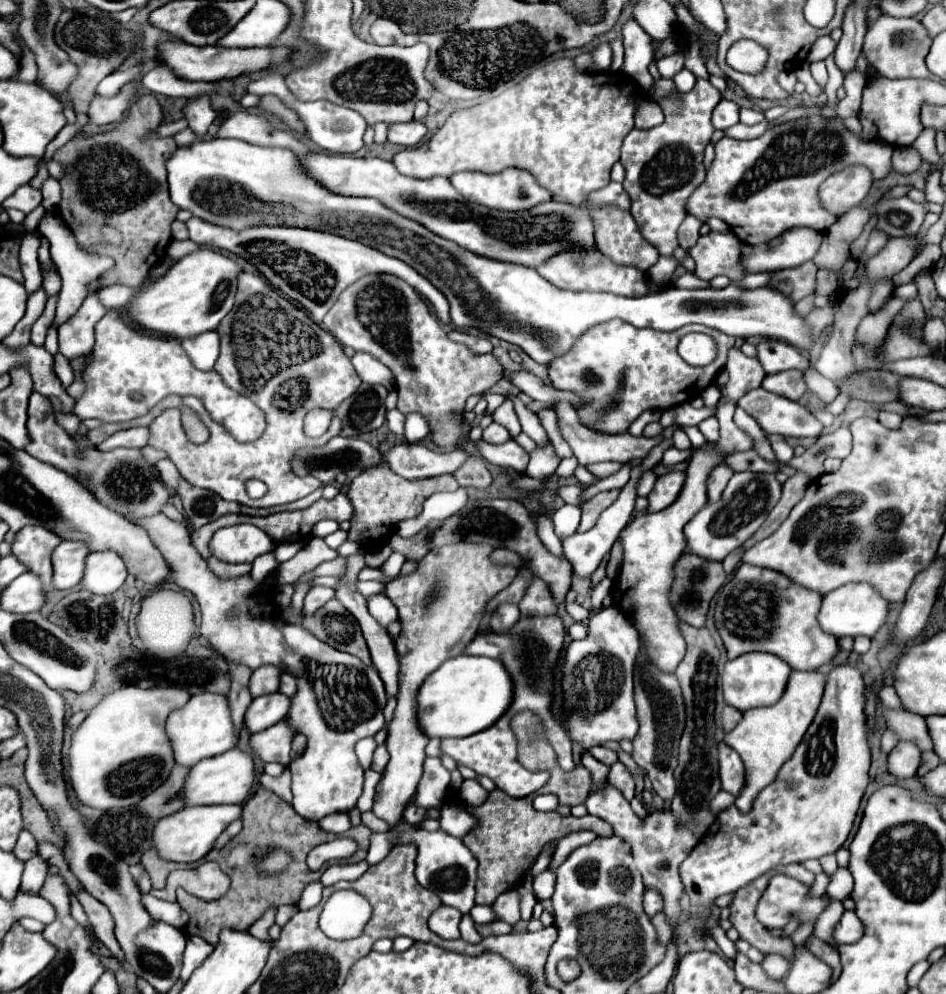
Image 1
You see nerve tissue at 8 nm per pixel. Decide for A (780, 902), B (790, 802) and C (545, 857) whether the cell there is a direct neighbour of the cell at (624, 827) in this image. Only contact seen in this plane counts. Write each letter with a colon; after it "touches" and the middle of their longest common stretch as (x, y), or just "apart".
A: apart
B: touches (679, 872)
C: apart

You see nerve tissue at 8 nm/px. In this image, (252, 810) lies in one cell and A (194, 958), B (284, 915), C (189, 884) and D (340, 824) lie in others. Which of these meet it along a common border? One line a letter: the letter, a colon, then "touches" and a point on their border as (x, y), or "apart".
A: touches (201, 938)
B: touches (287, 904)
C: touches (202, 898)
D: touches (324, 829)

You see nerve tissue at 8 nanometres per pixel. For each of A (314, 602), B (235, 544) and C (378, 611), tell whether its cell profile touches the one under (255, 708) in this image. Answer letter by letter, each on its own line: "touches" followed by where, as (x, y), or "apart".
A: apart
B: apart
C: apart

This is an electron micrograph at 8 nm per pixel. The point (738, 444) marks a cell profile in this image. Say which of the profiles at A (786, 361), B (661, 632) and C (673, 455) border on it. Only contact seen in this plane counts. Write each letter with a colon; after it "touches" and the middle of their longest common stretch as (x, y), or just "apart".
A: apart
B: touches (715, 449)
C: apart

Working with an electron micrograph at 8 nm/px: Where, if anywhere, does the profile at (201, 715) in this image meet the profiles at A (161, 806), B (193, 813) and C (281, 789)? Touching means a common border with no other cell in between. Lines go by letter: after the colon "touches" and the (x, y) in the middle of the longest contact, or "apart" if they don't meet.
A: touches (182, 765)
B: apart
C: apart

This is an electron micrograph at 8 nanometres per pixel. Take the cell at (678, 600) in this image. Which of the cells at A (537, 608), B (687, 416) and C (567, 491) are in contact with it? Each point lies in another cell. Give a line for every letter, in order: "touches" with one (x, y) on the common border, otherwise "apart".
A: apart
B: apart
C: apart

